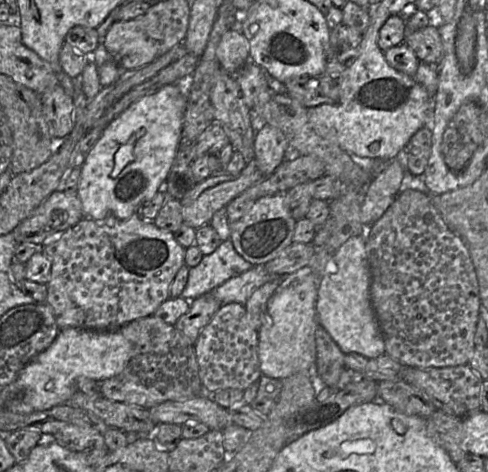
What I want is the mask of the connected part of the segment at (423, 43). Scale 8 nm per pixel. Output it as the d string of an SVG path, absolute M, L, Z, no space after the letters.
M427 26L406 34L404 43L410 47L420 62L438 65L443 57L442 40L435 27Z

